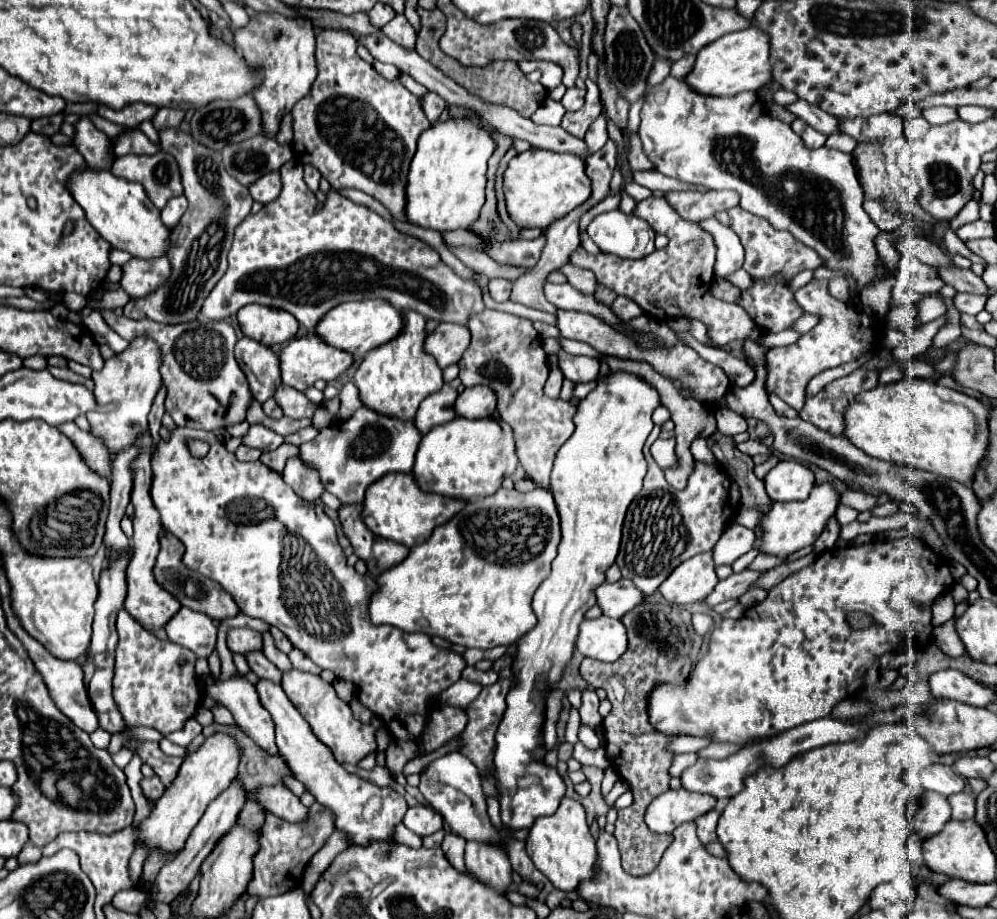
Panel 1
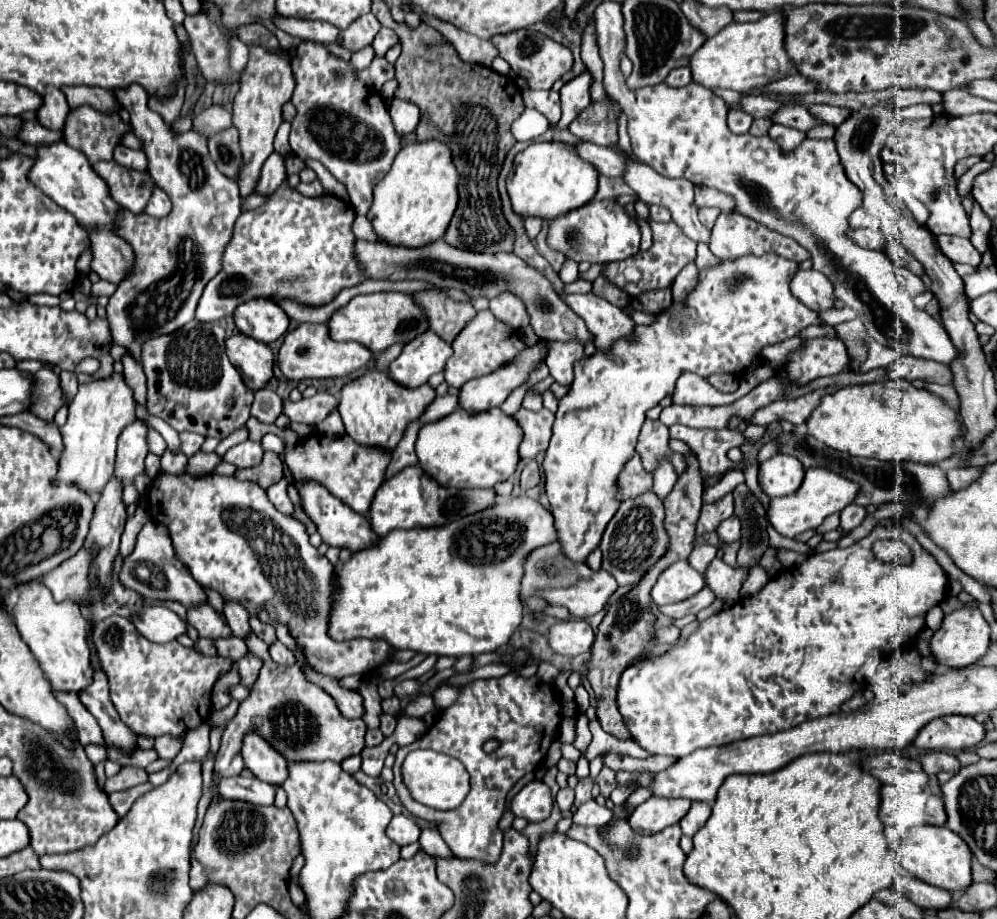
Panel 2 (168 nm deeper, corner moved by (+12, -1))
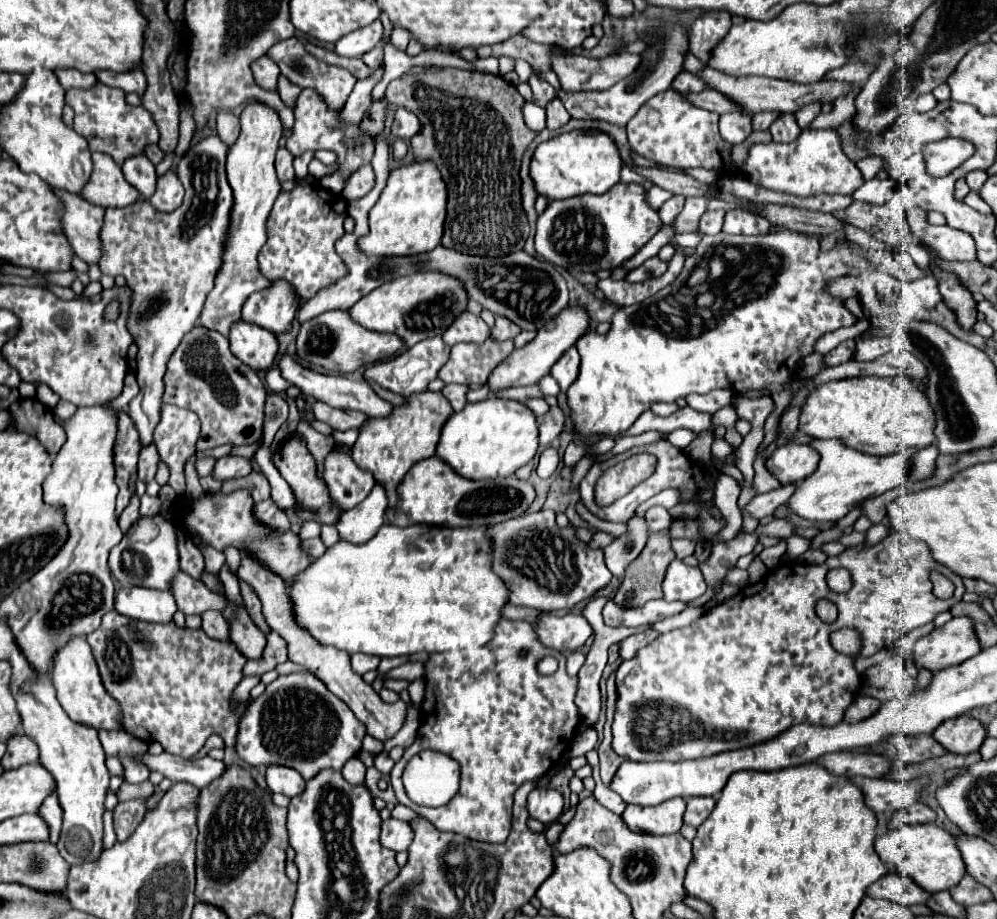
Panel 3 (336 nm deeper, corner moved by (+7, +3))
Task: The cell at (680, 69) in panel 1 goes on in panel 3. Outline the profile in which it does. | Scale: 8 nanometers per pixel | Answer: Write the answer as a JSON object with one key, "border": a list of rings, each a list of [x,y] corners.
{"border":[[[679,72],[677,78],[671,84],[673,90],[681,92],[681,94],[689,94],[689,92],[699,92],[705,88],[705,82],[701,82],[697,76],[689,74],[689,72]]]}

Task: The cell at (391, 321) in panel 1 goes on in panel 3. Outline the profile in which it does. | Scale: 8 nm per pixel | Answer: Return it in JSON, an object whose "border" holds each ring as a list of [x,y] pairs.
{"border":[[[409,274],[387,282],[365,298],[361,298],[349,312],[353,320],[357,320],[367,330],[377,332],[395,332],[399,334],[407,346],[413,346],[425,338],[441,336],[449,324],[467,310],[469,296],[457,278],[449,278],[445,274]]]}

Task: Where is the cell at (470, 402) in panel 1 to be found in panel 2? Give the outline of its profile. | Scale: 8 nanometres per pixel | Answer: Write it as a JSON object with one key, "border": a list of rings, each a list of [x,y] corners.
{"border":[[[538,342],[532,348],[524,350],[516,362],[496,370],[494,374],[470,380],[460,390],[458,406],[468,412],[484,412],[500,406],[508,398],[508,394],[528,378],[532,368],[544,360],[544,356],[544,344]]]}

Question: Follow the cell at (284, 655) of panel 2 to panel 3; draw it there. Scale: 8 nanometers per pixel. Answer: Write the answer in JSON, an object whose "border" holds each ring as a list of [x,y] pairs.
{"border":[[[269,632],[261,658],[249,660],[245,664],[245,676],[265,674],[265,672],[273,670],[277,664],[283,664],[283,662],[287,662],[287,646],[285,646],[281,636],[277,636],[275,632]]]}

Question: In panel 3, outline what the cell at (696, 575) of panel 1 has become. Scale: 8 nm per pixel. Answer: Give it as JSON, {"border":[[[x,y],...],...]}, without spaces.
{"border":[[[673,560],[669,564],[665,582],[663,582],[663,592],[665,600],[681,600],[689,602],[705,594],[705,580],[699,568],[687,566],[679,560]]]}

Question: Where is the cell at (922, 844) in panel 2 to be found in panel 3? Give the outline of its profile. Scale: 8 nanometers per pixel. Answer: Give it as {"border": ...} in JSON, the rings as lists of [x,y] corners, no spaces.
{"border":[[[905,824],[889,830],[875,838],[875,852],[883,864],[893,866],[929,894],[949,890],[965,876],[965,864],[961,860],[961,852],[955,846],[955,838],[951,838],[951,834],[937,824]]]}

